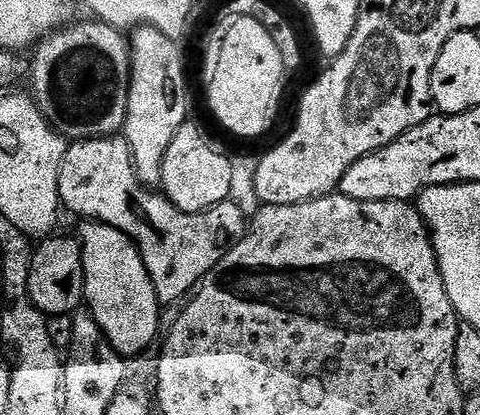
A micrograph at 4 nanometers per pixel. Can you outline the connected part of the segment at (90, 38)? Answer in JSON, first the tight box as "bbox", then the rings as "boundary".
{"bbox":[29,22,129,141],"boundary":[[[74,22],[46,35],[31,53],[29,77],[36,108],[69,141],[116,136],[127,117],[129,40],[107,23],[90,22]]]}

